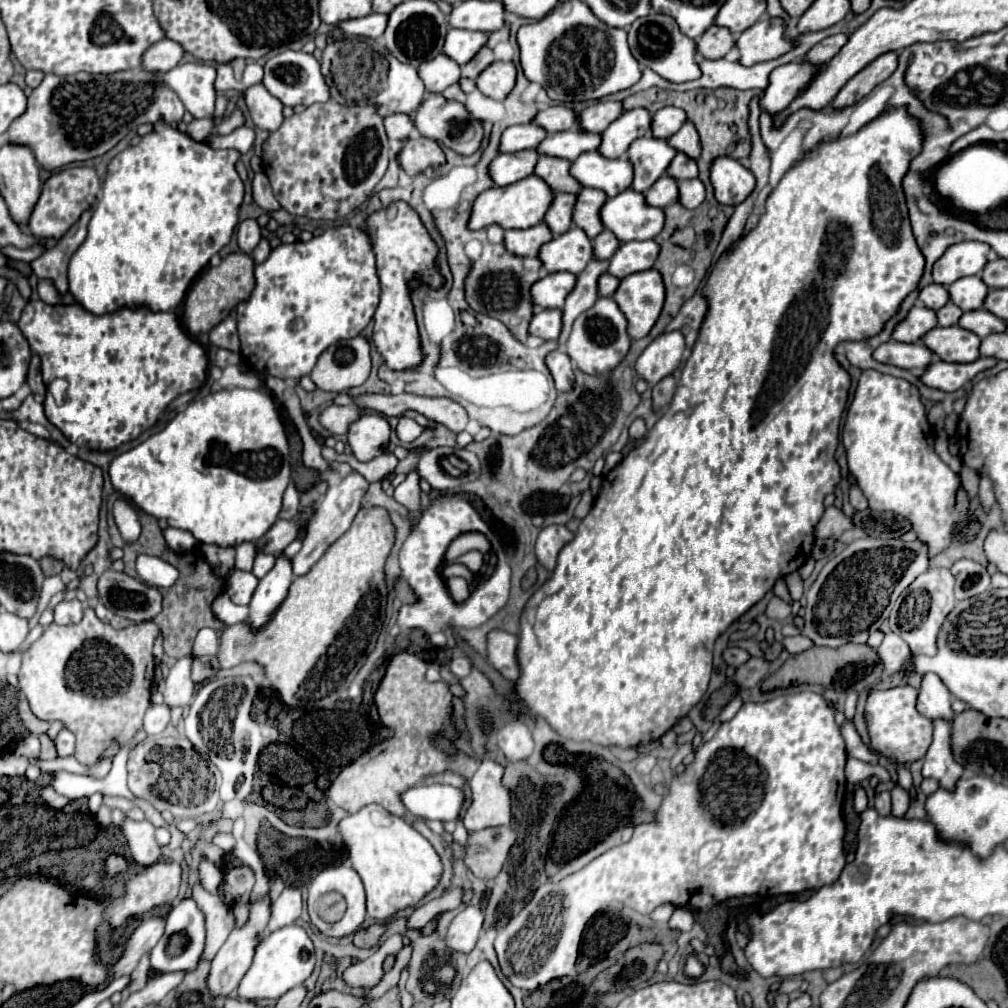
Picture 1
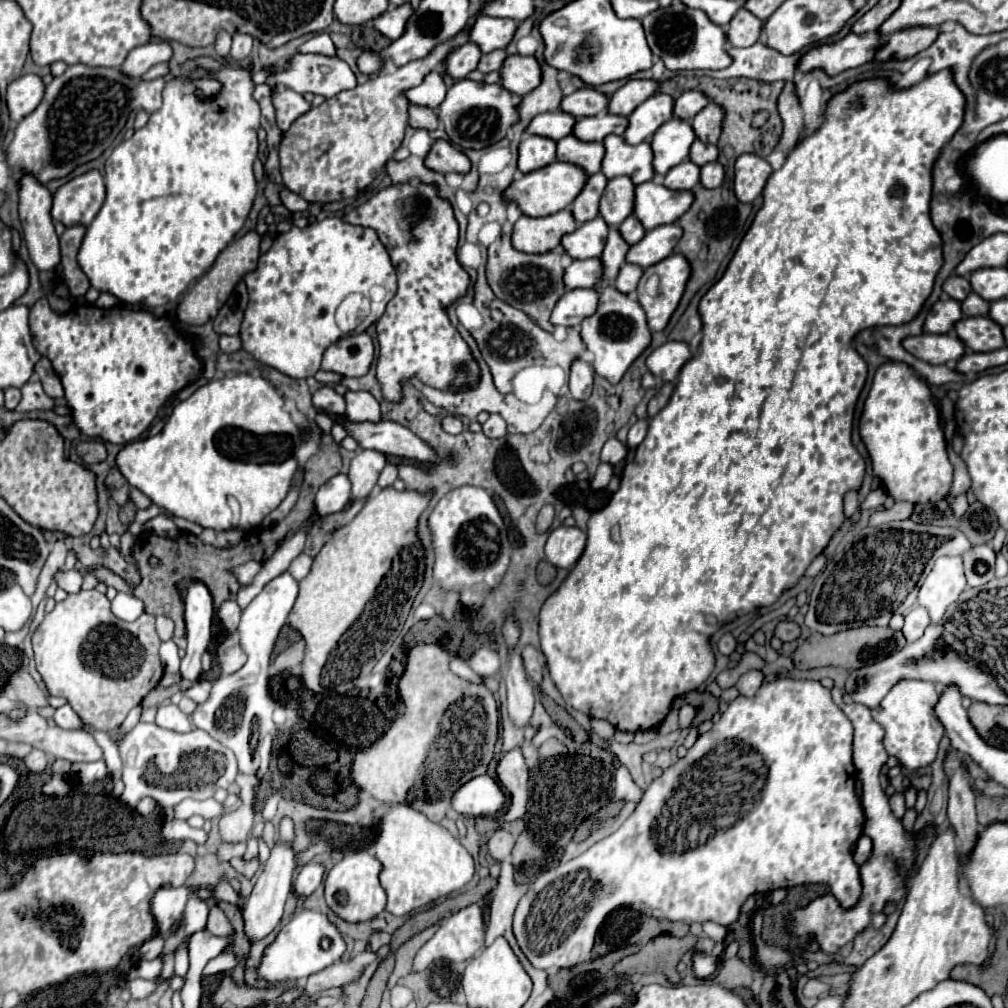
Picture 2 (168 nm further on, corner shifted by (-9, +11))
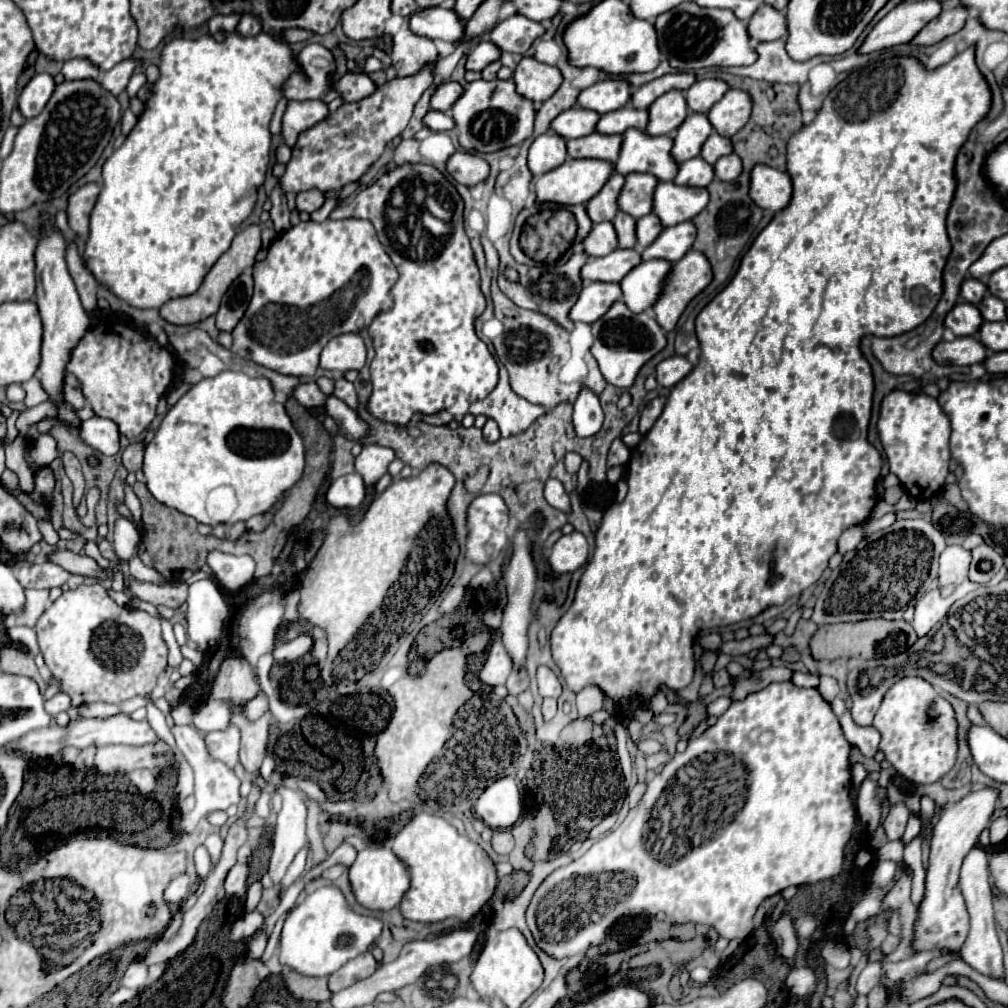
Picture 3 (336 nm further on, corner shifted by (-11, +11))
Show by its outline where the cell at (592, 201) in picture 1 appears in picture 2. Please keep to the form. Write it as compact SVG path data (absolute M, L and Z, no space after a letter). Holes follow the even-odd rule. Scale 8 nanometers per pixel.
M626 177L608 179L606 191L600 199L600 215L608 223L608 227L620 225L632 213L634 201L634 185Z

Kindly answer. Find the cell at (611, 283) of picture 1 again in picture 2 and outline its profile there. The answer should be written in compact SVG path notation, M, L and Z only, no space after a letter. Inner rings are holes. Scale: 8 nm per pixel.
M624 263L620 267L620 273L618 273L618 279L616 279L616 289L622 291L622 293L632 293L638 285L638 279L642 277L642 267L638 265L630 265L630 263Z

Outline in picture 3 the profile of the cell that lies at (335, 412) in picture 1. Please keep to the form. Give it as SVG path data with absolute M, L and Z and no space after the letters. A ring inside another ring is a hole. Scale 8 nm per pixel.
M300 383L294 387L292 397L304 407L320 407L320 405L324 405L326 395L318 389L316 383Z

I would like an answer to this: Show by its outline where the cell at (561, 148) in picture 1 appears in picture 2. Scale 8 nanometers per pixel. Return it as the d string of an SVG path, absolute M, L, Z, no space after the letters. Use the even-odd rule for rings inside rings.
M602 113L602 115L594 115L594 117L576 119L572 135L582 139L582 141L602 141L610 133L622 135L626 125L628 125L626 117Z

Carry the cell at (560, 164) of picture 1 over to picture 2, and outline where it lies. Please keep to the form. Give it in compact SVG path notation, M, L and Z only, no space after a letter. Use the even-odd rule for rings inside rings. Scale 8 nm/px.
M568 135L558 141L556 159L578 165L586 175L594 175L600 171L602 157L604 157L602 143L584 143L574 135Z

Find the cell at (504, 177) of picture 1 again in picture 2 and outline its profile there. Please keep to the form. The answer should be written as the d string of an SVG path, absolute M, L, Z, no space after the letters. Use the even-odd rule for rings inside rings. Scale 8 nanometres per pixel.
M526 135L518 145L518 171L530 173L556 161L556 143L546 137Z

